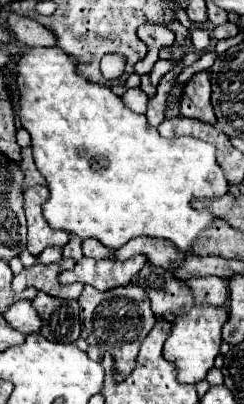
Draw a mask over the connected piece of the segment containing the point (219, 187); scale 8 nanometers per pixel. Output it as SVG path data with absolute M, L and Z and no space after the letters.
M26 48L24 54L18 58L16 62L16 84L18 84L18 92L20 92L20 124L24 130L28 130L28 134L32 136L32 152L34 152L34 162L38 172L46 178L46 186L50 190L50 198L42 204L44 210L44 218L46 222L56 228L56 230L66 230L72 232L80 238L96 238L98 242L102 242L108 248L120 248L124 246L128 240L138 238L138 236L152 236L152 238L166 238L170 242L174 242L182 252L188 252L192 242L198 238L198 234L202 230L206 230L212 222L214 216L210 212L198 212L190 206L192 198L198 196L208 196L208 198L216 198L228 192L228 182L226 176L222 174L222 168L216 164L216 150L214 146L210 146L204 140L192 138L192 136L184 136L184 138L162 138L158 134L156 128L152 128L146 122L146 116L132 112L128 106L122 104L122 100L106 86L102 84L94 84L86 78L82 78L78 74L78 62L72 56L66 56L64 50L60 48Z

